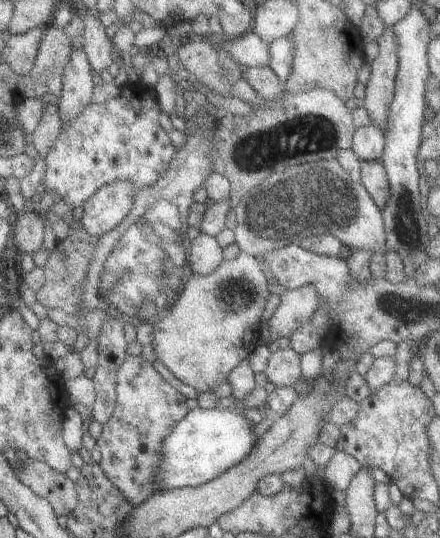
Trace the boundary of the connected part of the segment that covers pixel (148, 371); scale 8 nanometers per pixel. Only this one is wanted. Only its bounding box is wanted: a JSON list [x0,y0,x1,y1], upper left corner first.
[96,355,189,507]

